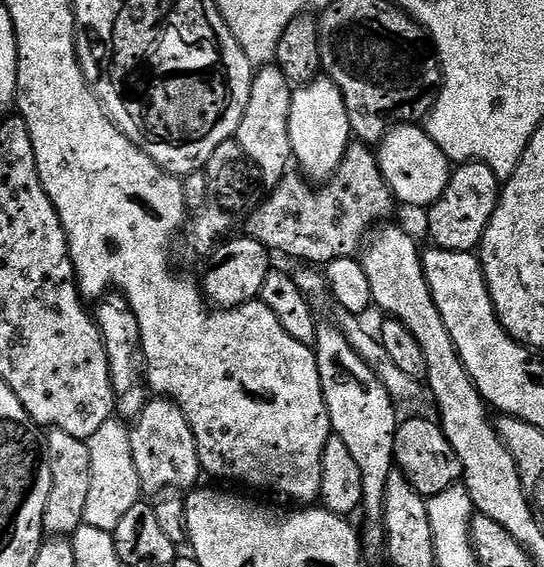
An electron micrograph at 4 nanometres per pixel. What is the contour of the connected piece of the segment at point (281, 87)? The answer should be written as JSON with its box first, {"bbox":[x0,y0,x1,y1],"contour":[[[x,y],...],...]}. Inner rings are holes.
{"bbox":[234,63,294,191],"contour":[[[275,63],[255,70],[250,87],[250,103],[234,140],[240,144],[248,156],[255,172],[264,180],[265,190],[271,191],[289,172],[293,164],[290,147],[290,99],[294,86]]]}

